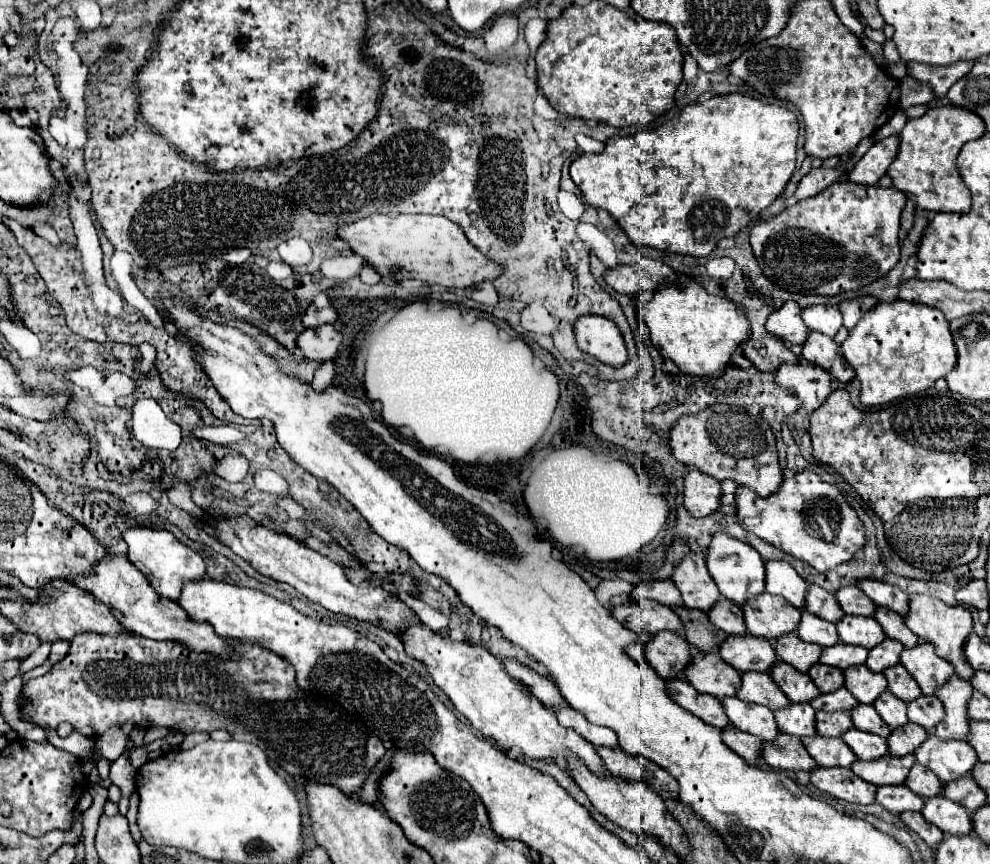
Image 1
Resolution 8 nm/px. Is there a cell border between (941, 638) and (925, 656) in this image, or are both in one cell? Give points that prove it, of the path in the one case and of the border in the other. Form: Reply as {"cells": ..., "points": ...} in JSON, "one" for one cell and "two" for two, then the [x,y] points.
{"cells":"two","points":[[921,641],[933,644],[935,653],[939,657],[941,657],[941,659],[949,660],[949,663],[953,664],[953,667],[955,668],[955,674]]}

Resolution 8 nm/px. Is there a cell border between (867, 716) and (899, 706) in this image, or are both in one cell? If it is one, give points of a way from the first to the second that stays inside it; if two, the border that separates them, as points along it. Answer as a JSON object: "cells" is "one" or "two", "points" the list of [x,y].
{"cells":"two","points":[[873,704],[873,707],[875,707],[877,713],[879,713],[879,715],[881,716],[881,719],[885,721],[885,723],[892,730]]}

